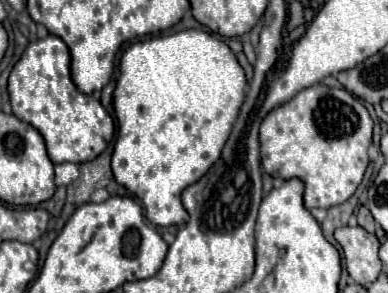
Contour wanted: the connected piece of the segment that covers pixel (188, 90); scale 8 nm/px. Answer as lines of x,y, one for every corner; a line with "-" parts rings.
182,30
182,32
170,34
170,36
154,36
154,38
134,42
128,50
124,50
124,54
120,58
120,78
118,78
116,90
114,90
114,112
118,118
118,136
116,136
114,154
112,154
112,172
114,172
114,178
118,184
128,188
132,194
136,194
142,200
142,204
146,208
146,216
152,224
174,226
174,224
184,224
188,220
188,212
182,206
180,194
184,188
188,188
190,184
200,180
210,170
210,166
220,158
220,152
232,132
232,126
234,126
240,106
244,102
244,88
246,88
246,76
234,56
234,52
228,48
226,42
218,40
216,36
212,36
204,30

